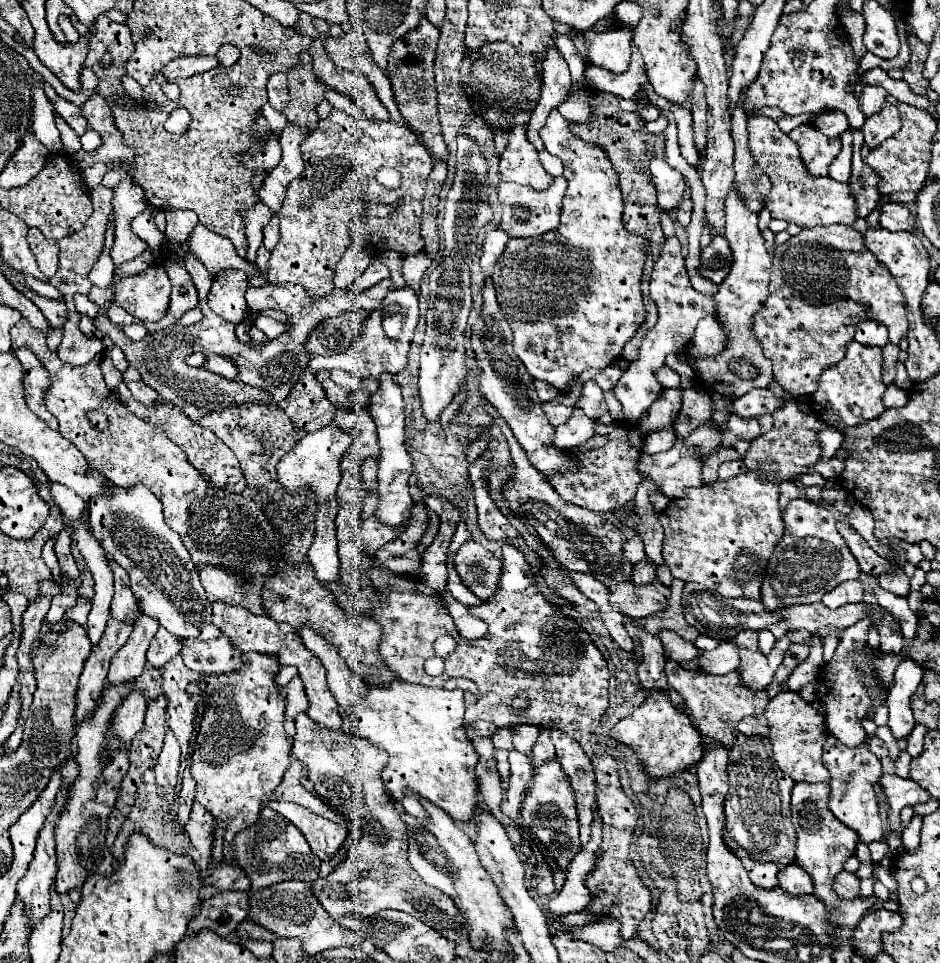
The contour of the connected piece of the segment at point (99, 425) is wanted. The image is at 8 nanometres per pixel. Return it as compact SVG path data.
M90 411L87 413L87 417L92 427L99 431L103 431L108 426L108 419L106 415L101 411Z

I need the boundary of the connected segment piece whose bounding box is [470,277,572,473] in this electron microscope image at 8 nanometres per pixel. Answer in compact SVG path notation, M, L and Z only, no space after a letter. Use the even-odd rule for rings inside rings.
M486 277L482 283L482 309L480 317L472 325L470 349L474 353L480 371L480 391L500 411L500 415L512 429L516 441L522 445L522 449L526 449L528 461L532 461L532 465L536 465L536 469L540 469L542 473L556 473L556 469L568 471L572 467L572 463L568 463L570 457L552 445L554 429L542 411L542 401L536 395L532 377L522 367L520 359L512 349L512 331L504 317L504 311L496 301L496 289L492 285L492 277Z

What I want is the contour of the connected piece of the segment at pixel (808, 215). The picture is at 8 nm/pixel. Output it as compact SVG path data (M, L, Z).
M752 115L748 119L748 133L750 133L750 153L772 183L772 189L768 191L764 203L774 219L784 219L800 227L834 225L834 223L852 225L856 221L856 201L850 195L850 187L842 187L842 183L830 177L812 177L802 165L796 143L778 129L776 121Z

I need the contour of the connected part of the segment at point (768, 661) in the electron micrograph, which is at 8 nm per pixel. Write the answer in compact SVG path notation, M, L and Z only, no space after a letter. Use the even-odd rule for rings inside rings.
M744 630L736 634L732 641L740 651L740 675L744 679L744 685L748 685L748 689L758 691L758 689L766 689L776 673L776 669L782 663L782 657L790 645L788 639L776 639L776 645L772 649L772 653L764 655L760 653L758 647L758 632L753 630Z

